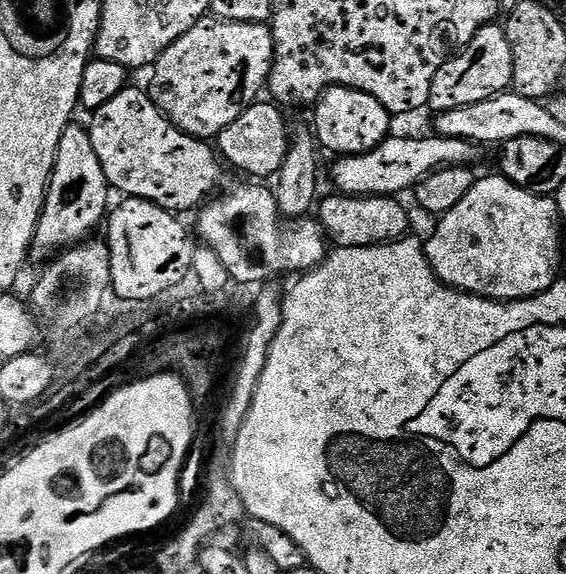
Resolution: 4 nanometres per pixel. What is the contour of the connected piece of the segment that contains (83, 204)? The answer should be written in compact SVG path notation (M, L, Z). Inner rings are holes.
M70 123L65 127L58 143L56 162L48 181L48 193L44 197L44 209L32 240L30 257L33 262L47 262L61 251L89 240L93 236L92 229L99 225L101 228L110 209L110 186L102 171L102 163L98 163L98 155L94 155L94 143L87 128L83 124L76 124Z

